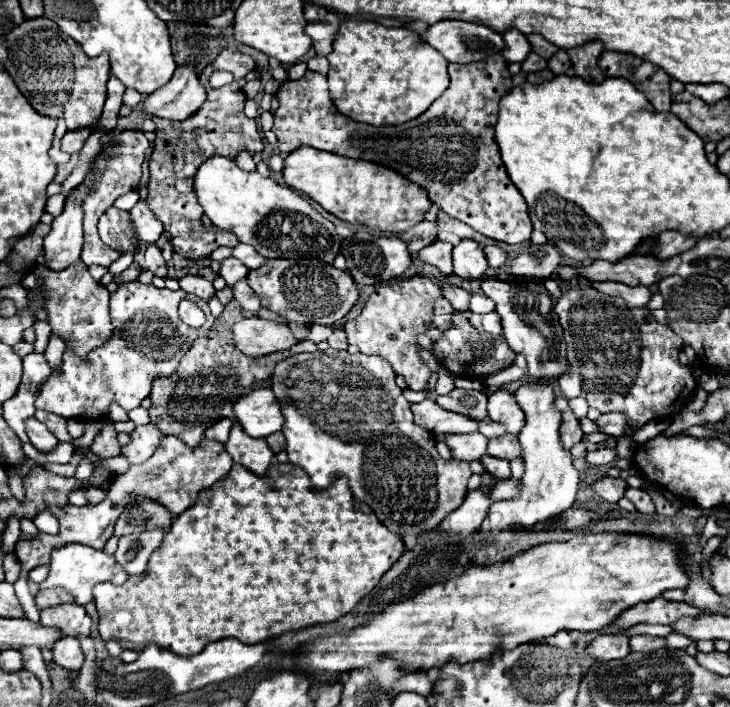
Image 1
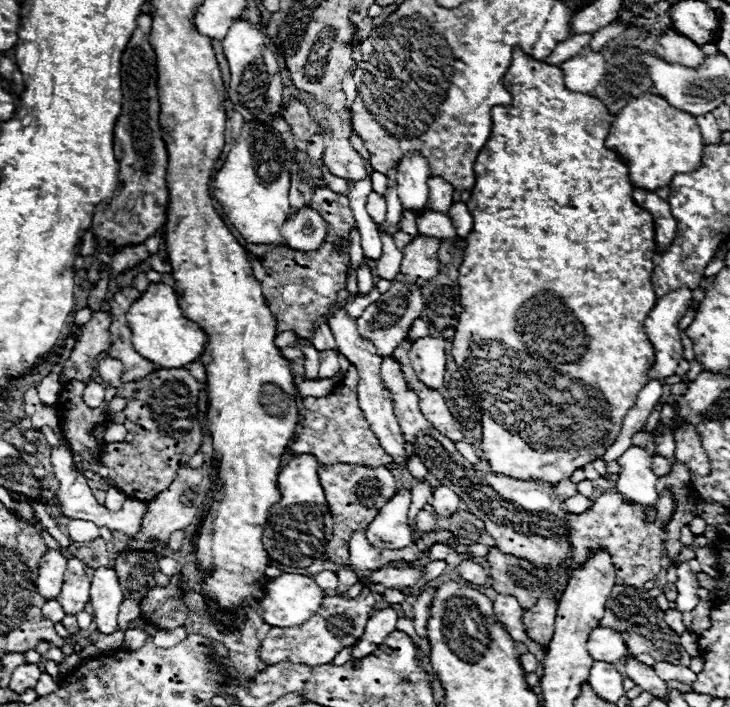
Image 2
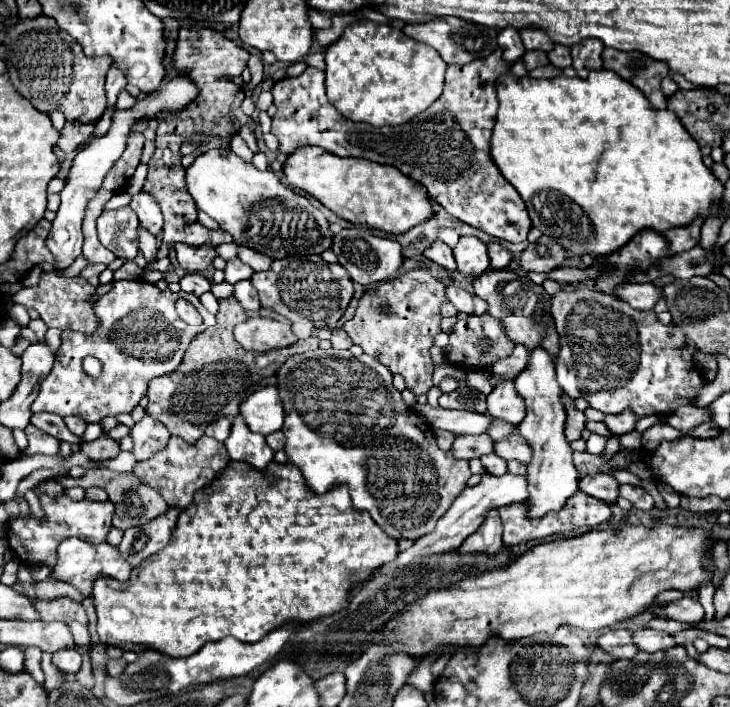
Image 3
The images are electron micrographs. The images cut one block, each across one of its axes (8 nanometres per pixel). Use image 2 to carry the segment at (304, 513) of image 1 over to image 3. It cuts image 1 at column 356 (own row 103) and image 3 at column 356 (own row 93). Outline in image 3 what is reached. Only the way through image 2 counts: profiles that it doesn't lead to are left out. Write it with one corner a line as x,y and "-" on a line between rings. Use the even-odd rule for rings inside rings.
232,460
208,488
198,492
208,492
208,502
192,502
182,510
172,544
164,552
140,562
126,582
110,576
94,580
92,600
102,644
134,652
156,650
182,658
200,650
202,644
226,636
254,642
284,622
312,622
338,612
348,604
352,574
354,580
364,580
398,554
396,540
384,534
368,512
352,508
348,486
342,484
316,496
291,463
272,462
266,470
258,470
248,462

